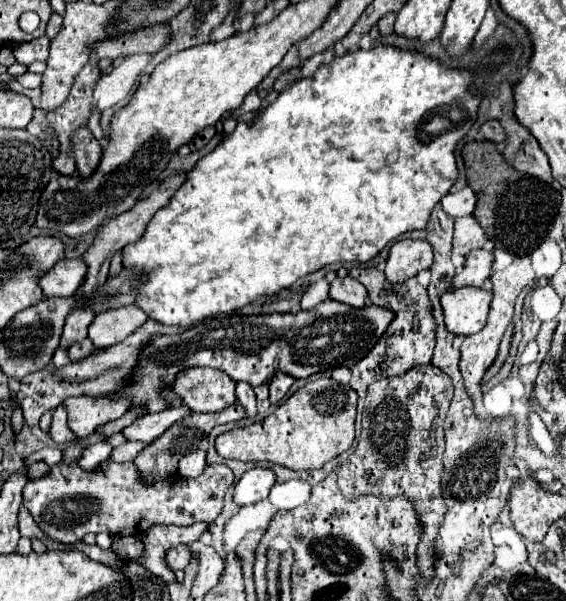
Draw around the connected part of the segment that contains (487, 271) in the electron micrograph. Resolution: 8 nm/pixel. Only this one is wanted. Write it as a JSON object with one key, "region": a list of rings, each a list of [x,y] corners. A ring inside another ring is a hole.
{"region":[[[489,250],[469,252],[463,272],[453,278],[453,286],[455,288],[461,288],[461,286],[481,288],[485,284],[485,280],[493,274],[493,260],[495,260],[495,256]]]}

